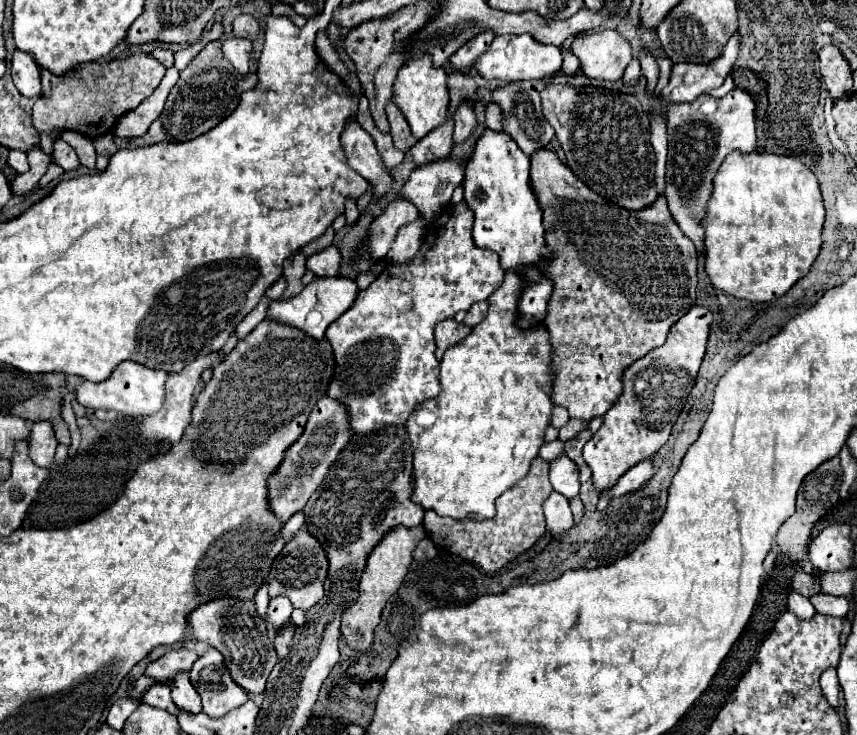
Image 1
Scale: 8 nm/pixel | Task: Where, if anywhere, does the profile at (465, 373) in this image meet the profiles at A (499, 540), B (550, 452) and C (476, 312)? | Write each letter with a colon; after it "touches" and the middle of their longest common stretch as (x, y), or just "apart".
A: touches (494, 503)
B: touches (539, 448)
C: touches (484, 317)

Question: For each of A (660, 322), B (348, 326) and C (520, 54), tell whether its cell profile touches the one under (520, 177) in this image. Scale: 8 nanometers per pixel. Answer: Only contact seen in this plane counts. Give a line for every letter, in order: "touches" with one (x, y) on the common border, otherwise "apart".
A: touches (542, 215)
B: touches (475, 243)
C: apart

